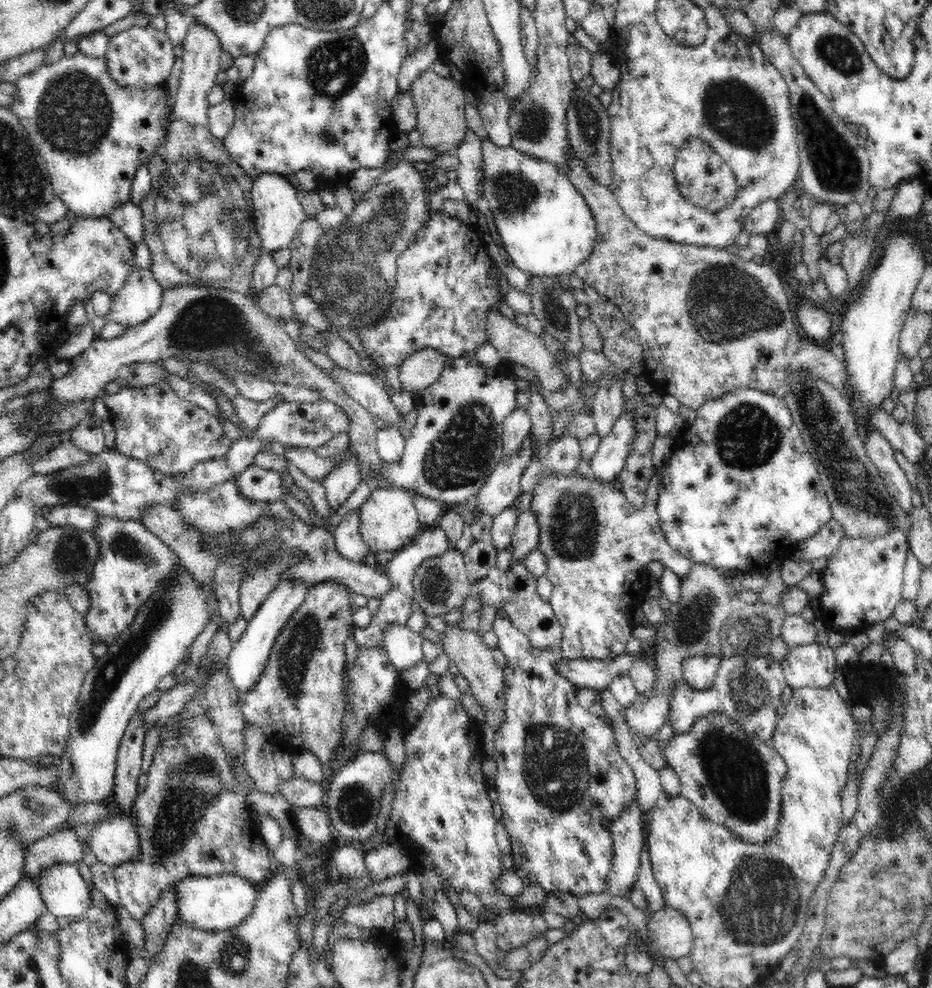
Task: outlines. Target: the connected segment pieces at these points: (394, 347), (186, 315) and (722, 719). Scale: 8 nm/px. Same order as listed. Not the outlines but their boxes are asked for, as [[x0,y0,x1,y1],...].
[[357,211,502,366],[46,285,386,480],[660,713,787,844]]

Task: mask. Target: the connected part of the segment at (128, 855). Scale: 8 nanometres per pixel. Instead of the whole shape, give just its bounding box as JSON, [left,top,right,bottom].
[87,816,140,867]

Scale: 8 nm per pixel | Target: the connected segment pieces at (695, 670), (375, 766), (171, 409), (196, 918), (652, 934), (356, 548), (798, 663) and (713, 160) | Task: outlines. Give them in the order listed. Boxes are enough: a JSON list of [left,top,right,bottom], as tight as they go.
[[682,655,721,691],[324,750,403,847],[103,381,233,478],[177,874,259,930],[648,906,694,960],[333,507,375,563],[781,643,834,689],[675,140,736,211]]

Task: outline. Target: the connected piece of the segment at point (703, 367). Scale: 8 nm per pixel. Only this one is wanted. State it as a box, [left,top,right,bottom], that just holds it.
[567,149,851,410]

